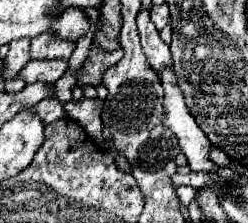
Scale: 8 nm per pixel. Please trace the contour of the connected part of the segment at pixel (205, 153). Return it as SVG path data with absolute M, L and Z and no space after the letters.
M161 69L159 73L159 81L165 89L165 97L163 97L163 125L169 127L181 147L181 153L187 157L189 169L199 173L215 173L217 167L215 163L211 163L211 143L205 137L205 133L199 129L199 125L195 123L193 115L189 113L185 99L183 99L183 91L177 85L177 77L173 73L173 69Z

